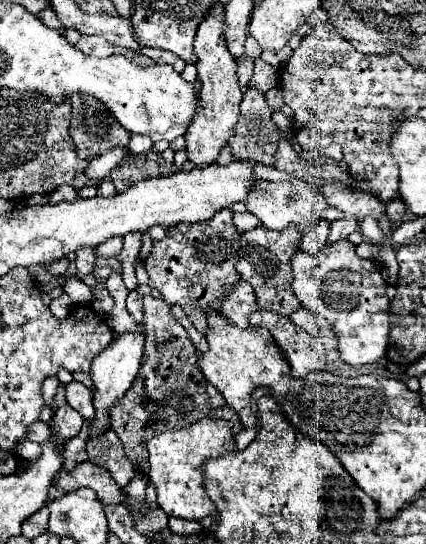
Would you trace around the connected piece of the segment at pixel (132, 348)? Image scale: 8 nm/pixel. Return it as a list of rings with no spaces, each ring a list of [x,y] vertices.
[[[122,333],[122,335],[114,335],[114,343],[108,345],[98,357],[94,357],[92,367],[90,367],[90,377],[92,377],[92,403],[96,409],[94,419],[88,421],[90,427],[90,439],[94,439],[94,435],[102,435],[104,431],[108,431],[110,427],[110,409],[124,397],[124,393],[128,391],[128,387],[132,385],[134,377],[138,375],[140,369],[140,359],[144,353],[144,335],[140,333]]]

